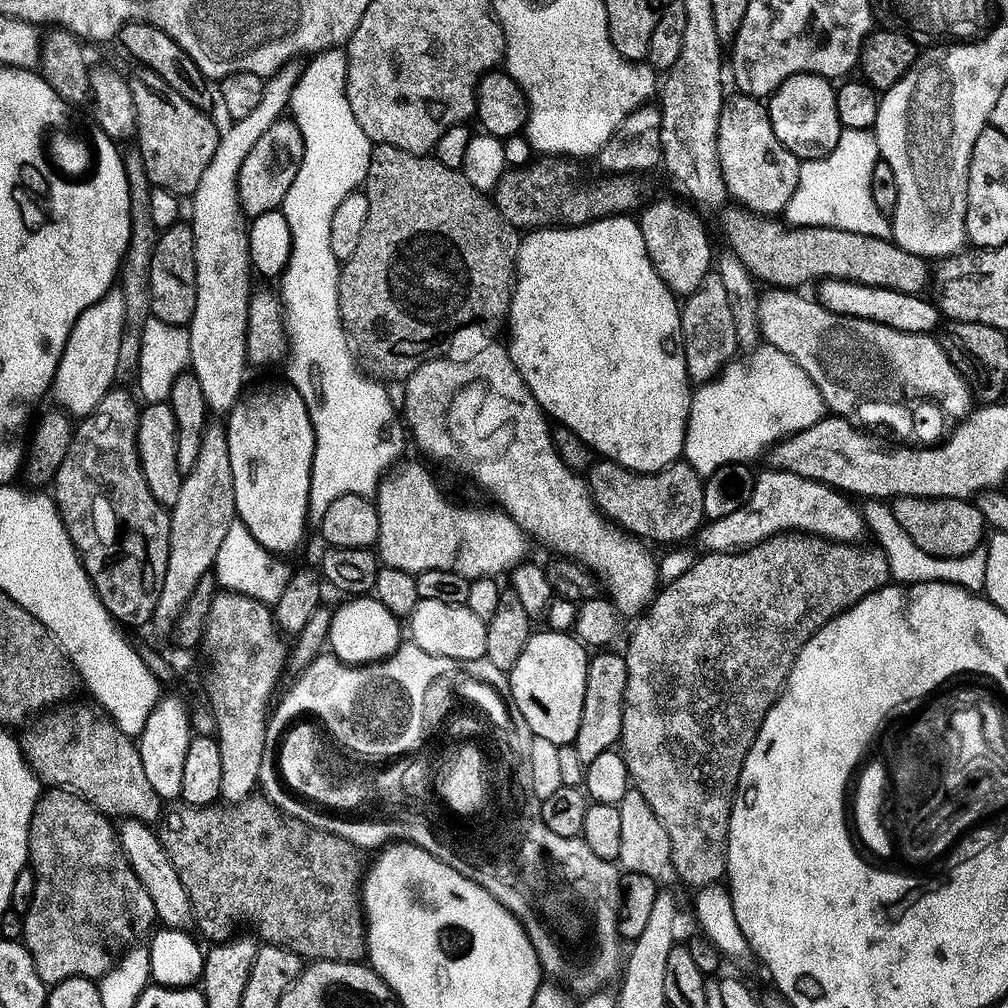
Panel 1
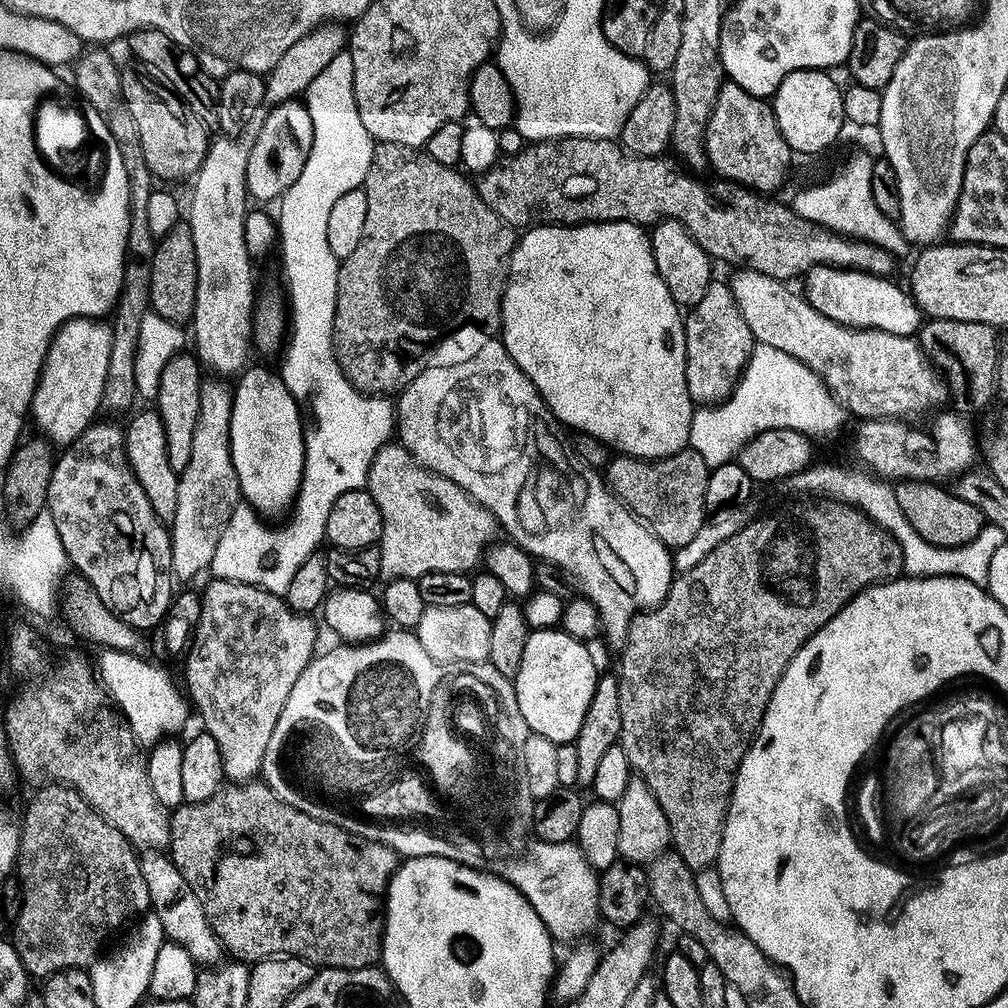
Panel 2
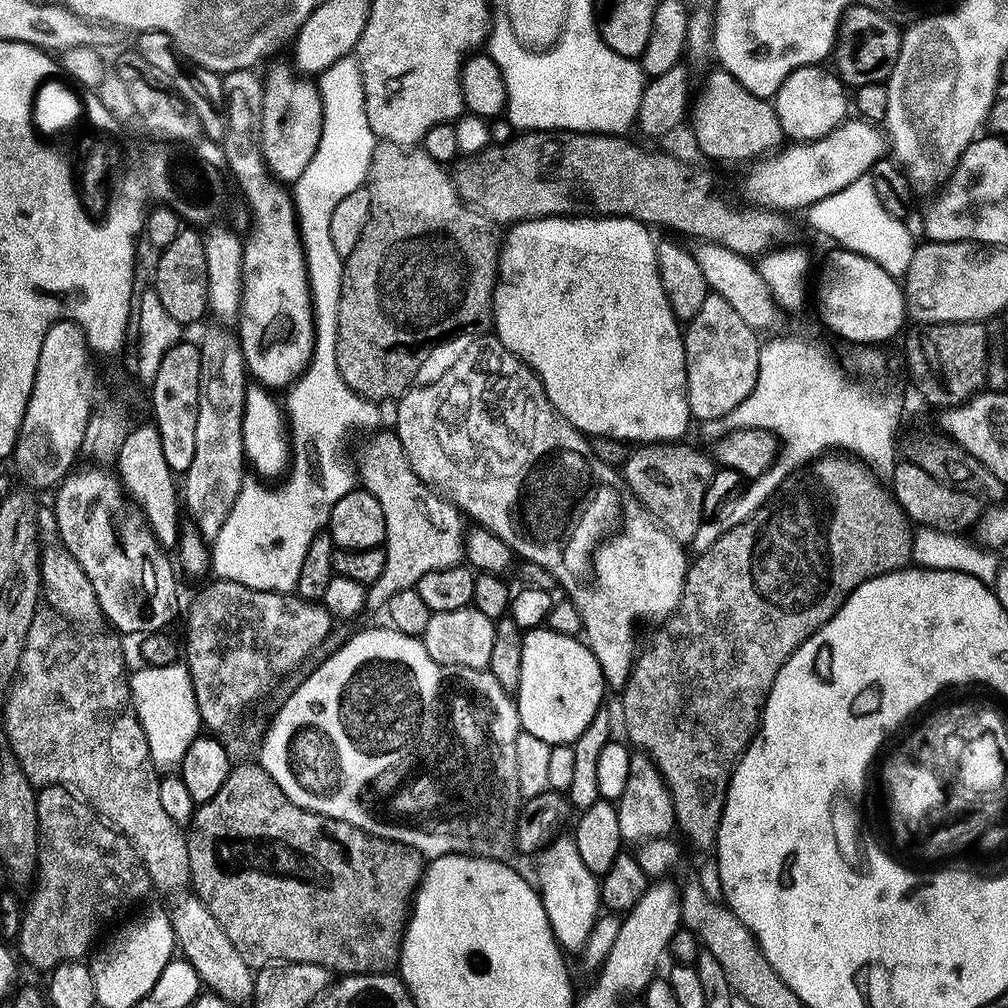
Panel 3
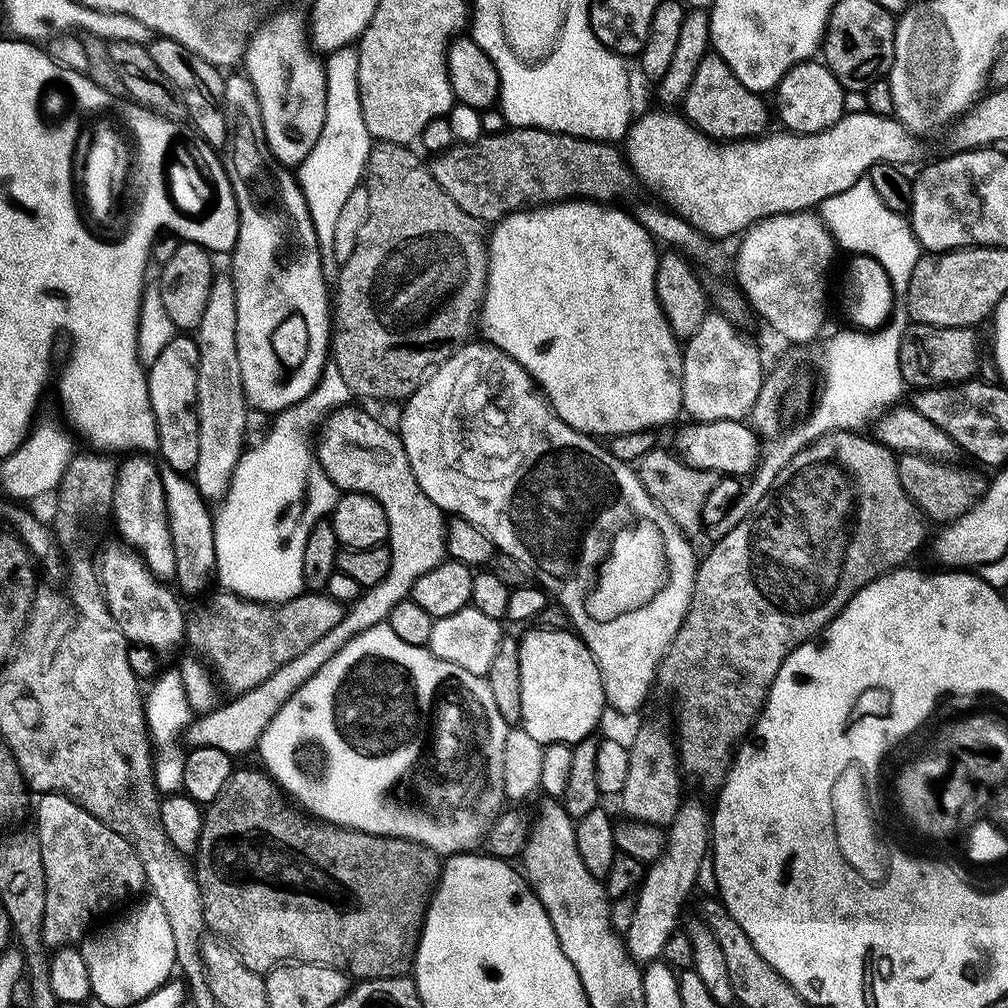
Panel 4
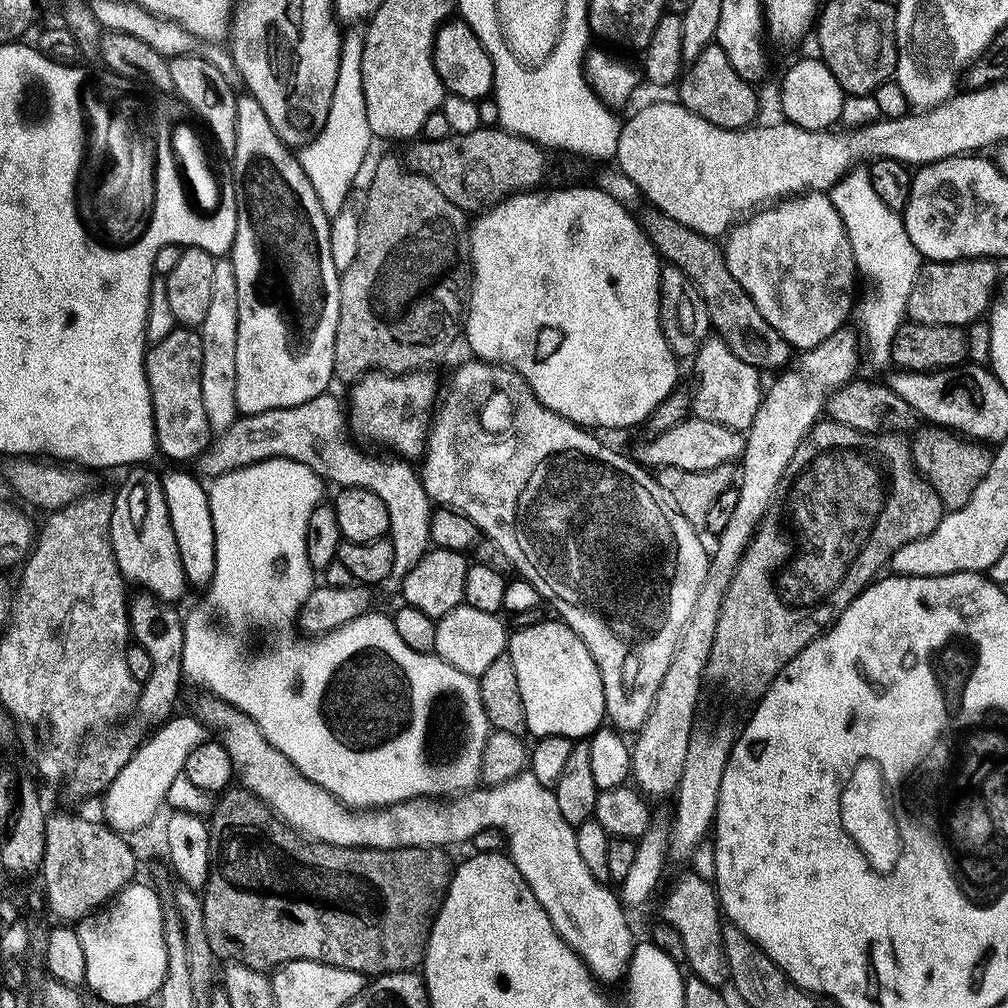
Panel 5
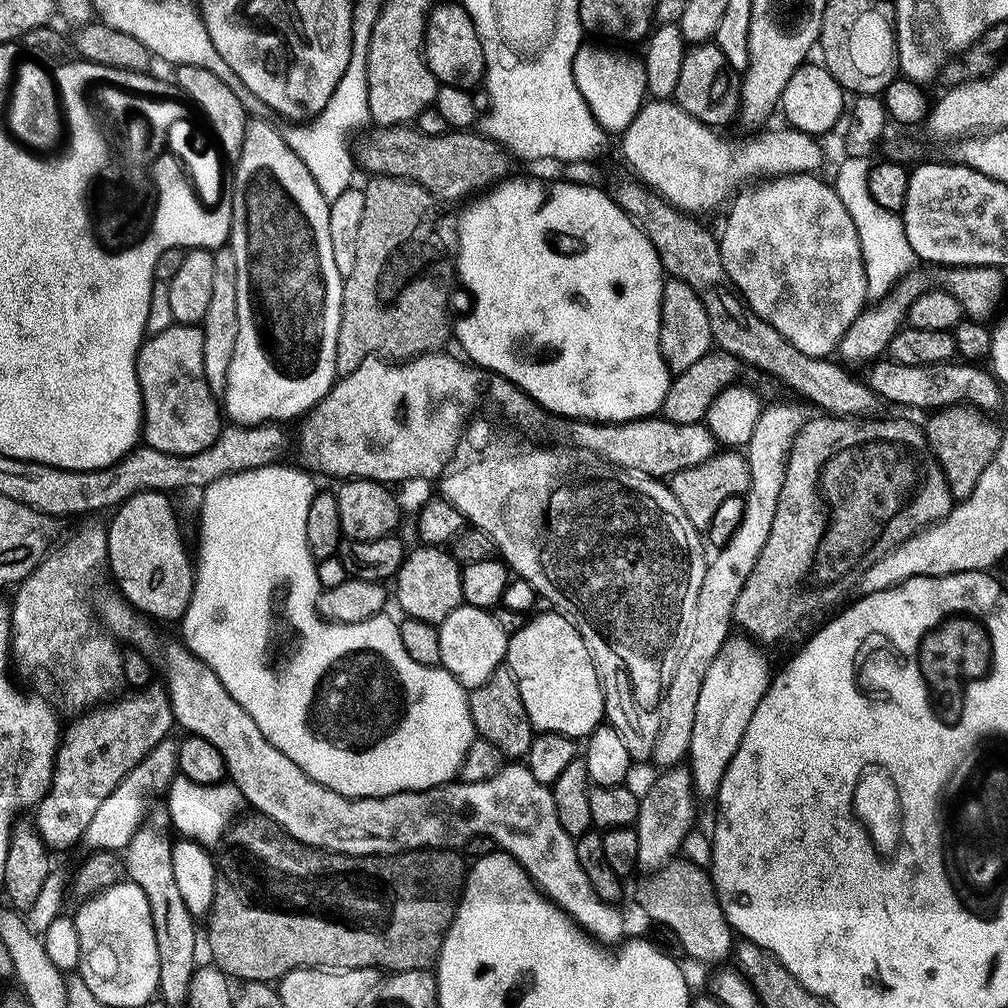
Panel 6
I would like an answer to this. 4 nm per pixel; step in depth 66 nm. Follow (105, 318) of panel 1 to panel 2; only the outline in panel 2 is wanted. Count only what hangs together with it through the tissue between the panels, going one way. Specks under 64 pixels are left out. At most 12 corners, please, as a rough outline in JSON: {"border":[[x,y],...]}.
{"border":[[68,320],[52,336],[30,416],[68,447],[101,409],[111,325]]}

